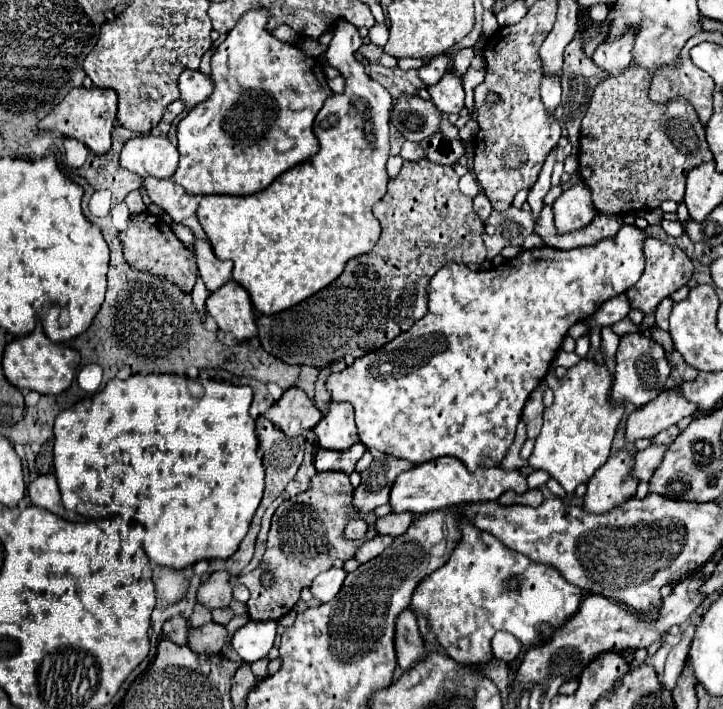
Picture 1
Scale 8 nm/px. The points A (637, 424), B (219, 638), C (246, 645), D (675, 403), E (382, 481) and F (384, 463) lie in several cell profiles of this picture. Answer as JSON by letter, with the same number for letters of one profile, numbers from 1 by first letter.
{"A":1,"B":2,"C":3,"D":1,"E":4,"F":4}

